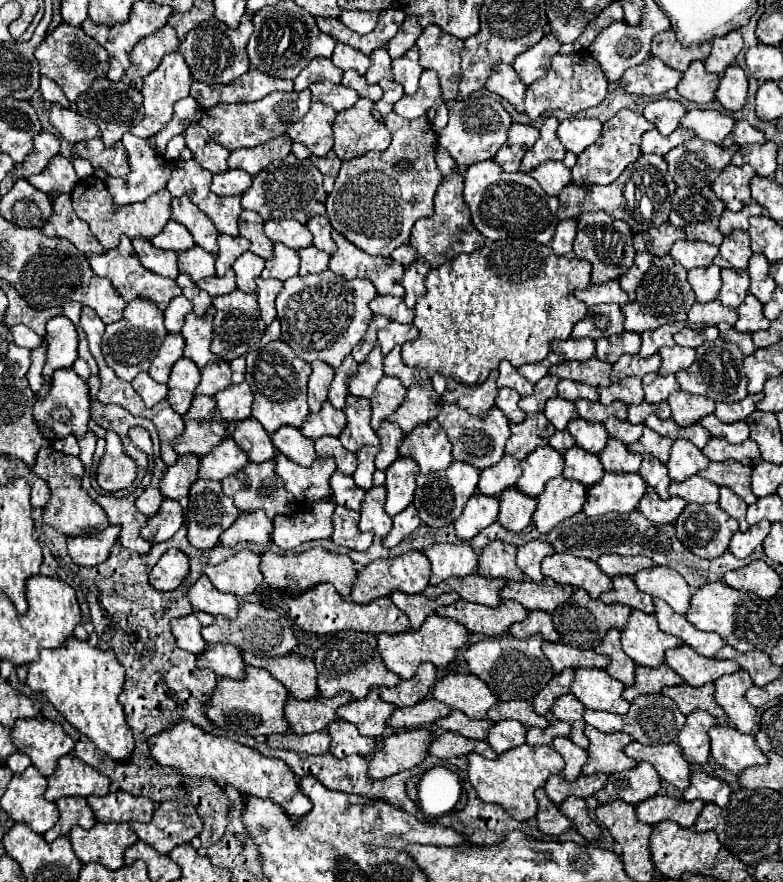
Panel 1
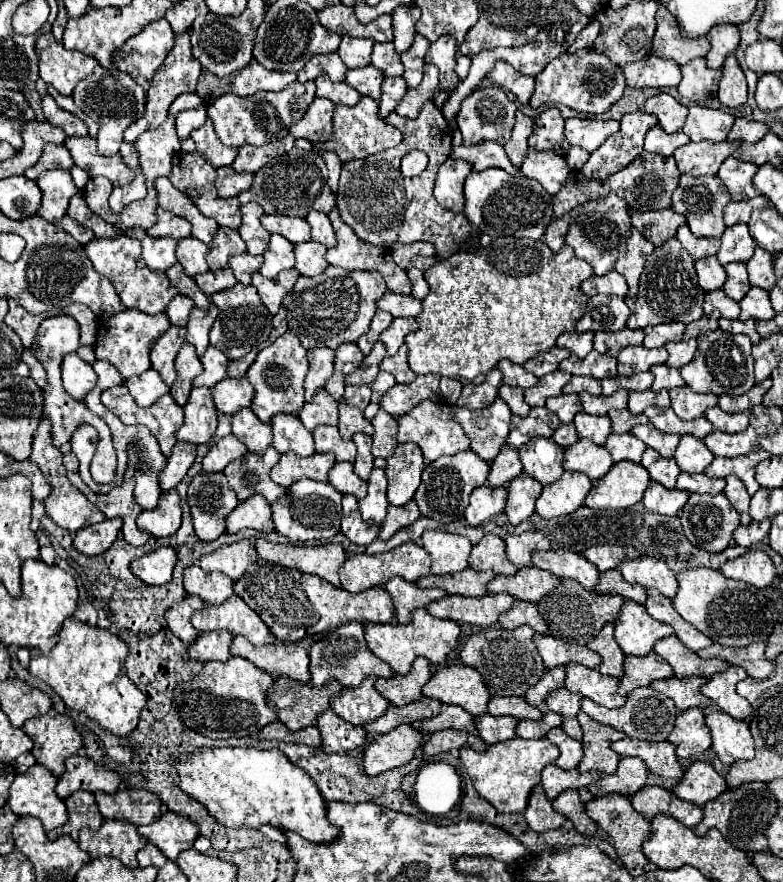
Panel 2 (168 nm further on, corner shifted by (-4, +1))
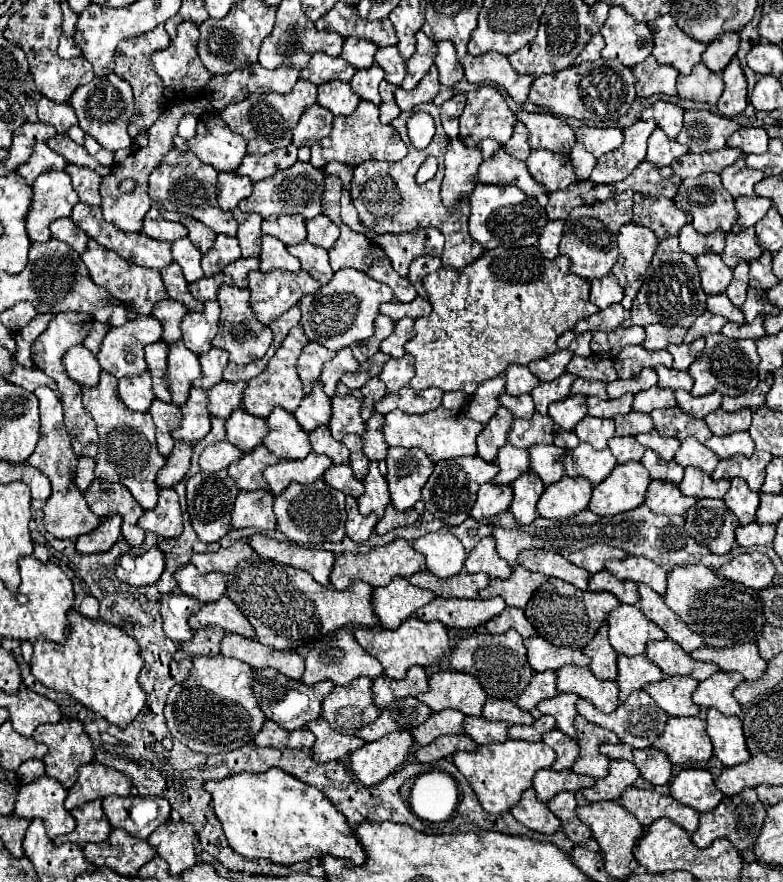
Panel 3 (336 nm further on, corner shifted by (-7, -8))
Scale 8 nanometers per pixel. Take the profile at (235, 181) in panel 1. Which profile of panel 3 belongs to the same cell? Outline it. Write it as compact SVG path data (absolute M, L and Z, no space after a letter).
M219 172L217 182L217 202L221 210L235 210L239 200L251 196L253 182L235 172Z

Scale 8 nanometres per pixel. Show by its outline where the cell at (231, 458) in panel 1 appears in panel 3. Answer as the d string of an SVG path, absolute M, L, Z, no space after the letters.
M223 440L223 442L215 442L207 446L201 452L199 466L203 472L219 472L219 470L229 468L235 460L241 460L241 458L243 458L243 452L235 448L235 444Z

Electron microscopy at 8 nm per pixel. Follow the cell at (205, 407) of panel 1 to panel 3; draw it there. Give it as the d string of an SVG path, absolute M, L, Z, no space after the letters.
M201 388L189 390L189 400L181 408L183 422L177 430L171 432L175 440L187 440L187 442L201 442L209 430L211 430L211 414L207 412L207 392Z

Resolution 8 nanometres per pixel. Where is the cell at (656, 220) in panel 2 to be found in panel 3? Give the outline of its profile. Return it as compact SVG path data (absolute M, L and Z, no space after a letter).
M635 194L633 222L653 230L659 240L665 240L677 236L679 230L691 222L691 216L681 212L673 200Z

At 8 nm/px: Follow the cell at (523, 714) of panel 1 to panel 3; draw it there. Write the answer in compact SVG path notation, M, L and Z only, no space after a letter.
M487 700L483 706L483 718L487 720L503 720L507 724L533 724L535 718L521 710L517 704L507 700Z

